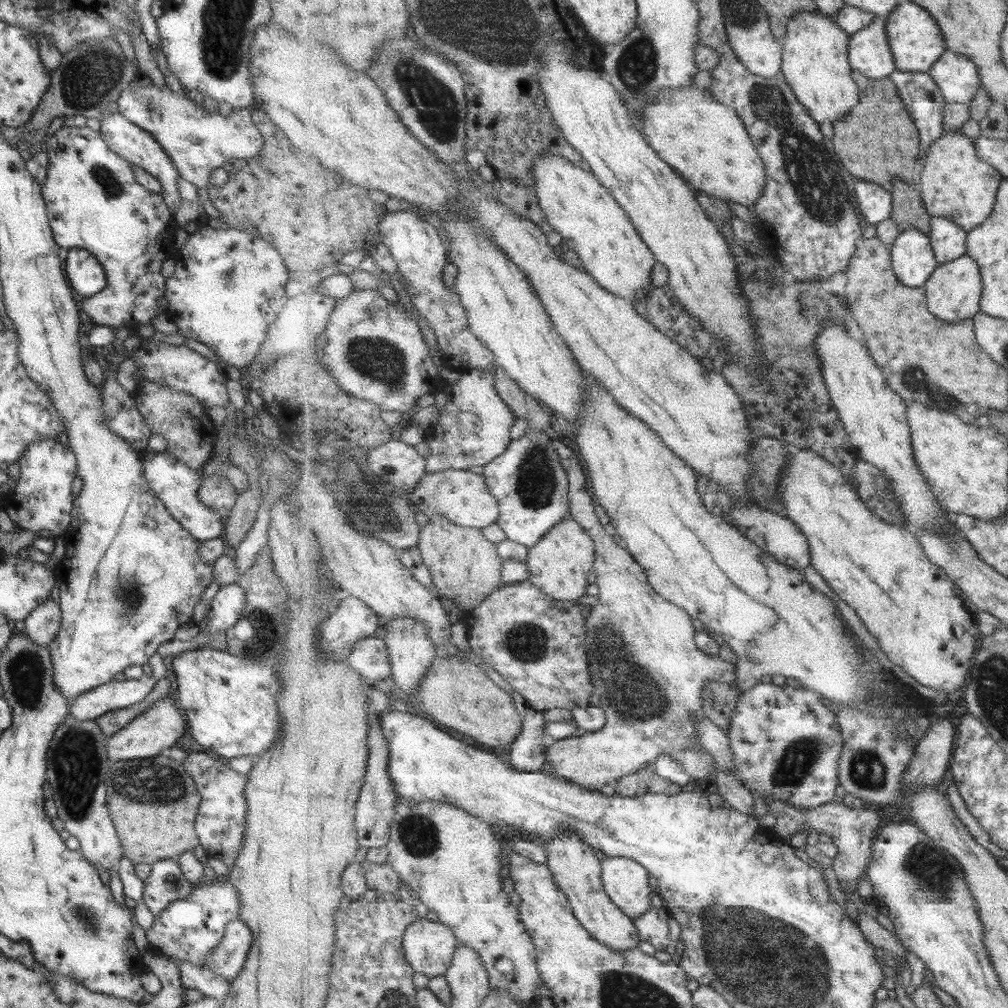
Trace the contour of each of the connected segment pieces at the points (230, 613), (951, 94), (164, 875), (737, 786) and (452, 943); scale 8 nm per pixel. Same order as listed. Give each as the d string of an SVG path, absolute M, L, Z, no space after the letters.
M236 583L219 588L206 612L204 630L209 634L209 640L203 646L226 650L225 630L242 621L245 603L244 592Z
M946 50L944 55L933 65L933 68L928 73L941 87L943 97L948 103L967 104L973 100L977 90L982 88L979 67L969 56L953 52L952 50Z
M162 859L150 864L149 876L143 880L143 884L143 904L154 919L170 902L186 900L193 889L173 859Z
M721 772L714 785L724 804L756 820L757 815L753 812L754 797L740 780L731 773Z
M425 918L413 922L404 934L404 949L416 972L430 977L444 975L452 966L459 942L453 930Z

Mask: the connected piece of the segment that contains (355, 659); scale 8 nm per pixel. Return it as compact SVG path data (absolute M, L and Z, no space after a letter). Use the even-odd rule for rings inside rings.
M373 636L358 640L346 660L367 680L392 677L392 661L384 638Z

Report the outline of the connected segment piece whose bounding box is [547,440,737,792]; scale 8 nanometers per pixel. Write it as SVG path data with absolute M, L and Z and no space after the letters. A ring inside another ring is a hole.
M552 440L552 446L561 457L570 480L570 516L588 533L596 544L596 562L594 564L596 585L599 588L597 604L586 611L588 628L588 653L590 654L590 673L596 693L600 698L599 706L606 712L607 724L595 732L583 732L581 738L564 738L548 746L547 762L554 775L572 781L576 785L600 792L609 782L617 782L625 776L639 772L651 765L660 754L669 754L686 769L693 782L708 779L713 772L718 772L715 759L703 749L698 740L696 722L703 716L703 691L710 682L722 682L735 685L735 663L726 662L719 655L703 652L696 645L698 630L691 622L692 616L673 601L665 600L653 585L641 563L629 552L623 543L618 543L599 522L595 514L595 502L587 490L587 476L579 464L575 452L560 440Z

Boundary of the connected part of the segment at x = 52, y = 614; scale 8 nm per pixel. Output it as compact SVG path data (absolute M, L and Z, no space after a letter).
M49 598L26 615L23 620L25 635L33 644L46 648L54 640L60 627L60 610Z

